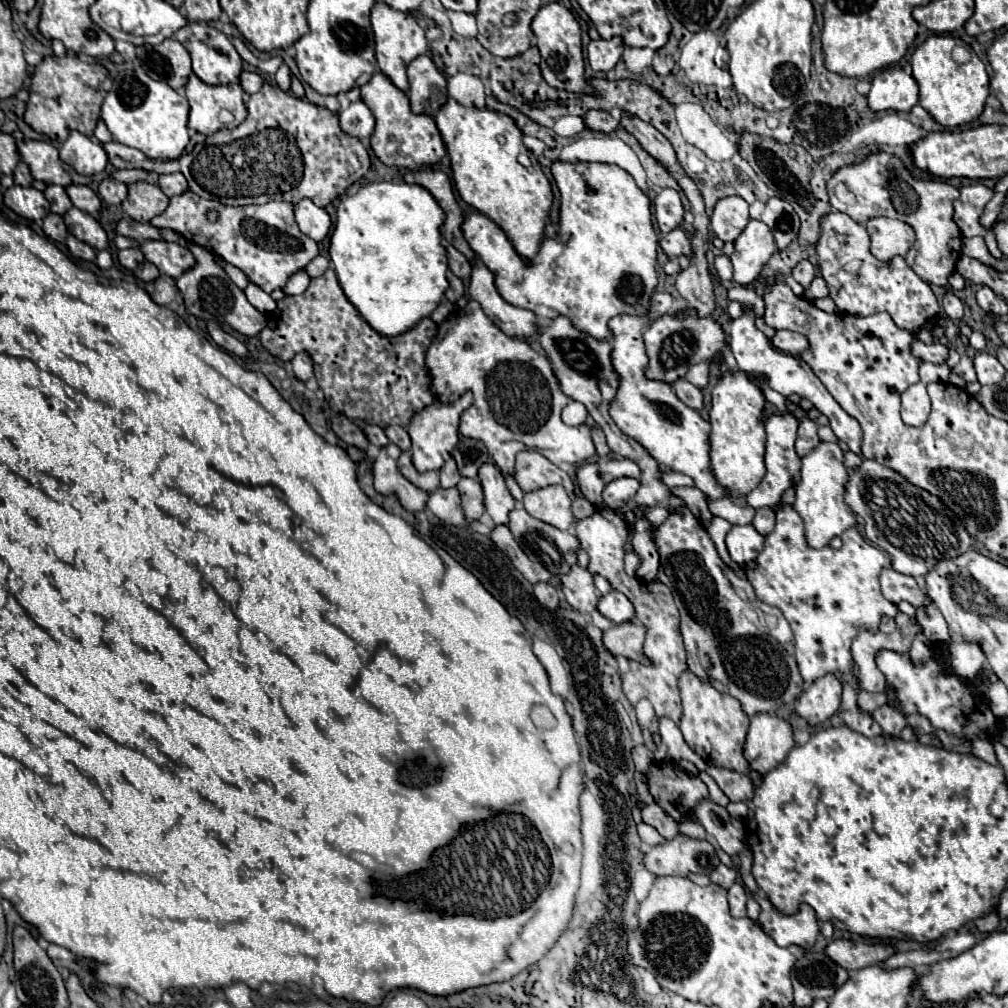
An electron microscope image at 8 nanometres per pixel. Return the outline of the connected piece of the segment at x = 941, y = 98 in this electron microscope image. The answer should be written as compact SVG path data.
M933 34L921 46L917 46L911 56L913 78L919 84L919 104L933 116L935 122L947 128L975 120L983 112L985 100L989 96L989 76L985 64L977 58L977 54L971 54L971 60L965 64L953 62L951 50L955 46L965 46L965 42L953 36Z

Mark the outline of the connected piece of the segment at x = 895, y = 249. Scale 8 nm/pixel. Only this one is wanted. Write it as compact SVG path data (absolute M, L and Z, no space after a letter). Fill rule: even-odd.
M873 218L865 228L871 238L871 254L883 262L893 256L905 256L915 242L913 228L893 218Z

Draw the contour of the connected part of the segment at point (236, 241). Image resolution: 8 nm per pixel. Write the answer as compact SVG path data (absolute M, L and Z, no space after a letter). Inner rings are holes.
M183 192L179 196L173 196L167 210L155 216L151 224L157 228L171 228L185 240L203 246L211 254L221 256L225 262L243 270L253 284L271 294L273 290L283 288L291 274L305 270L305 266L315 256L319 256L317 242L299 230L293 208L295 206L289 202L273 200L261 206L231 208L223 206L217 200L205 200L193 192ZM209 210L215 210L219 214L215 222L207 218Z

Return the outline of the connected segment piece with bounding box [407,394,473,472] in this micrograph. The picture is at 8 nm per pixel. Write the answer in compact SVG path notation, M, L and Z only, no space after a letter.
M463 394L453 404L441 404L439 400L435 400L431 406L427 406L425 410L421 410L413 416L413 422L409 424L407 430L413 440L411 454L413 454L413 464L417 466L417 470L421 470L421 472L439 470L451 458L451 452L459 444L459 418L471 404L473 404L473 396Z

